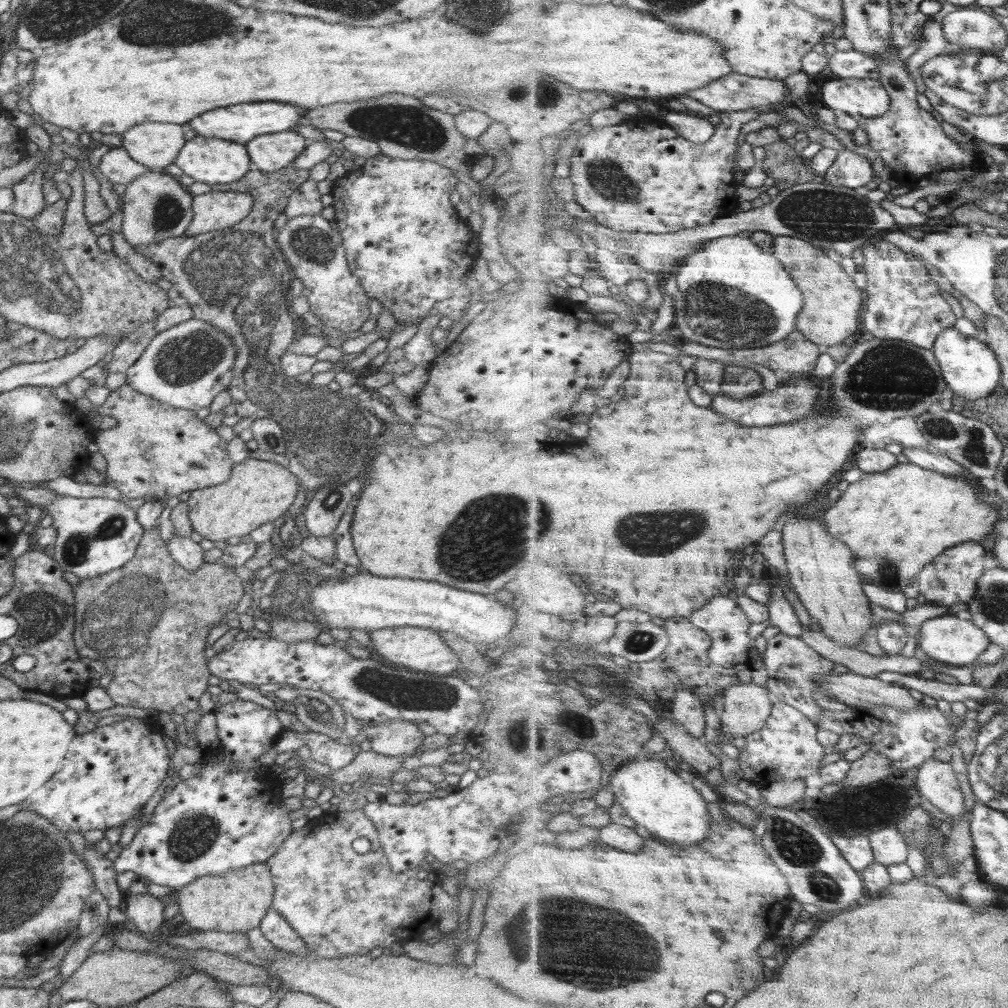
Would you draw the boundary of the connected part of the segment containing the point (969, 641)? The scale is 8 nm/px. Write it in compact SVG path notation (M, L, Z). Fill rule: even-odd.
M947 614L932 618L922 624L920 632L920 648L938 658L938 662L952 662L958 666L969 666L972 662L977 662L982 654L993 644L992 638L981 626L976 625L968 616L959 614Z

